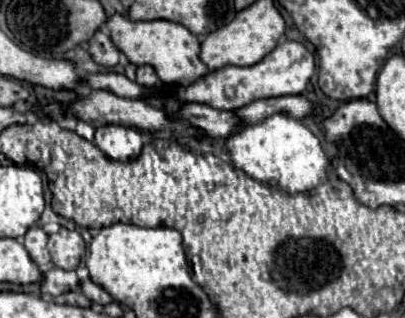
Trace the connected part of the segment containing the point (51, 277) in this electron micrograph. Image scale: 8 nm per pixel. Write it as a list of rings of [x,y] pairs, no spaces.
[[[53,267],[43,273],[43,281],[41,281],[43,295],[55,297],[65,291],[77,291],[77,289],[79,289],[79,279],[77,279],[75,271],[65,271],[65,269]]]

